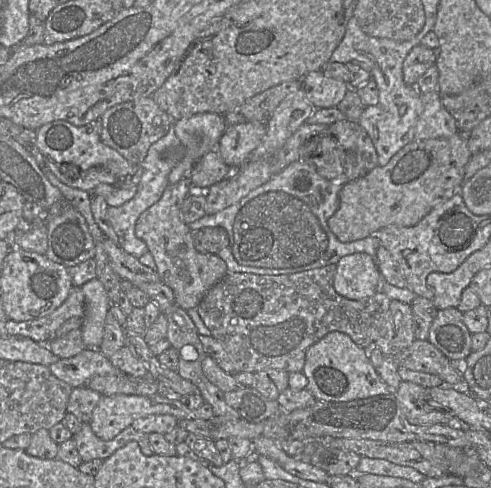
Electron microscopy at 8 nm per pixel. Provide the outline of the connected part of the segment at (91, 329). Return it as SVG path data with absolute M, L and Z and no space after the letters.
M94 278L81 287L85 296L85 315L82 319L82 341L86 349L98 349L103 338L108 298L103 284Z

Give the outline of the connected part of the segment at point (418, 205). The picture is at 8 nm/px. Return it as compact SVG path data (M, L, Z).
M458 132L449 138L413 140L387 165L377 166L365 176L343 185L339 207L328 219L328 227L340 242L349 243L387 226L415 226L433 208L459 191L471 157L467 134Z

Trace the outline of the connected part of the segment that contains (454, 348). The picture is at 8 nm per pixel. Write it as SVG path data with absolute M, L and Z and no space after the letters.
M454 307L437 311L428 340L456 365L462 366L472 352L472 334L463 323L463 313Z

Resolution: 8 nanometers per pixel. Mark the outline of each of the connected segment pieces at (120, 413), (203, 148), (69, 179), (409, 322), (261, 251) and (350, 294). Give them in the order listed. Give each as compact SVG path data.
M162 390L150 396L117 394L102 396L93 409L89 424L91 429L102 440L110 440L117 436L125 428L142 417L149 415L170 414L178 420L192 419L192 410L188 409L180 401L177 395Z
M200 113L174 122L180 141L180 162L169 174L169 185L189 178L194 165L209 151L216 150L228 124L224 115Z
M99 119L84 126L53 121L37 129L36 136L45 166L70 187L92 192L99 184L119 185L127 175L134 173L135 165L101 141Z
M391 300L375 346L384 356L395 356L408 348L415 339L411 306Z
M268 192L259 195L237 213L233 224L232 254L245 266L269 269L305 266L324 253L327 246L327 225L323 229L310 208L295 195Z
M366 253L342 257L336 264L334 290L350 300L362 300L380 290L380 272L375 260Z

